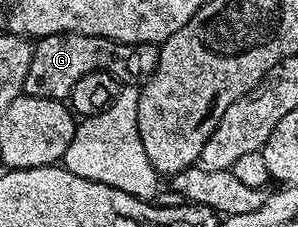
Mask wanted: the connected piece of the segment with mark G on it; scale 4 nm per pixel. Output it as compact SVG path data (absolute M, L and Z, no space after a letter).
M65 32L41 37L34 44L28 78L24 78L23 93L36 98L65 101L72 94L72 86L89 72L110 72L123 86L141 86L156 70L159 45L125 44L88 34Z

